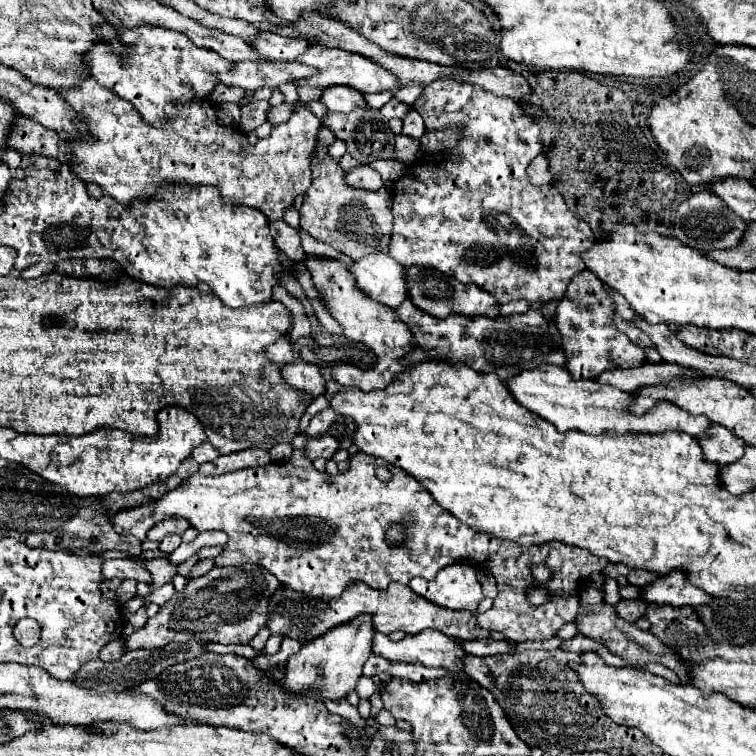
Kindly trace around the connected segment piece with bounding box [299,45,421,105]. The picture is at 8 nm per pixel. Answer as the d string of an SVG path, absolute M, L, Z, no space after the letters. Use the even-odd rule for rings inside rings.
M313 45L309 47L309 51L305 51L305 55L301 55L299 59L301 63L313 67L317 71L317 75L305 77L301 79L301 85L315 85L315 87L333 87L333 85L345 85L345 87L353 87L361 93L377 93L377 91L391 91L393 97L397 97L399 101L405 101L407 105L413 105L413 101L421 95L421 87L411 83L403 89L397 87L397 77L389 71L385 71L381 65L377 65L375 61L359 55L359 53L347 53L343 49L327 49L327 47L319 47Z

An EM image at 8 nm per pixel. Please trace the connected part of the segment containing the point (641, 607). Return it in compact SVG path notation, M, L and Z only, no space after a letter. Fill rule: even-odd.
M621 599L617 605L617 613L619 617L627 619L629 623L635 623L637 619L641 619L645 615L645 609L647 609L647 603L641 601L641 599L633 599L633 601L627 601L627 599Z

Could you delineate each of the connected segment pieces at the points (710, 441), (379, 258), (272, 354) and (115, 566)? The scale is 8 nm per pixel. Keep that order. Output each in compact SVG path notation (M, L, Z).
M711 425L701 437L697 437L697 443L701 443L703 459L709 463L717 463L719 467L737 461L745 449L745 443L735 437L733 431L721 425Z
M387 253L365 255L355 261L349 271L355 277L357 289L373 301L395 309L403 299L407 299L405 267L393 261L393 257Z
M281 337L277 343L273 343L269 349L269 359L279 363L279 365L285 365L285 363L293 363L293 361L299 361L301 355L293 351L291 347L291 337Z
M111 559L101 563L101 575L103 579L135 579L143 583L151 583L149 571L143 567L141 561L131 561L131 559Z

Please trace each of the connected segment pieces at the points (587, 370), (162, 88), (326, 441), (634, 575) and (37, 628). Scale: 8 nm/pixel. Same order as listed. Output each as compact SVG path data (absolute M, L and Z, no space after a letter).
M587 269L575 275L567 287L565 297L559 301L555 315L567 355L567 369L573 379L593 379L609 369L633 369L645 363L645 351L631 343L625 333L615 329L613 315L615 301L605 285Z
M117 25L117 41L125 45L125 53L115 53L109 45L97 43L85 53L85 63L89 67L91 77L101 85L119 95L121 99L129 101L143 121L147 121L153 127L165 125L165 105L175 103L183 97L189 99L203 99L209 97L213 87L219 83L217 73L229 71L233 63L225 61L217 53L205 47L197 47L187 39L183 33L155 27L155 25L135 25L125 27Z
M321 435L321 437L311 437L307 441L307 445L303 447L305 455L309 459L317 459L317 457L323 457L323 459L333 459L335 451L339 449L339 441L331 435Z
M629 571L629 575L627 575L627 581L631 583L631 585L637 585L637 587L643 587L643 585L647 585L649 581L653 581L653 579L657 579L659 575L657 573L649 573L649 571Z
M19 619L13 627L13 637L23 647L33 647L41 637L41 625L35 619Z

